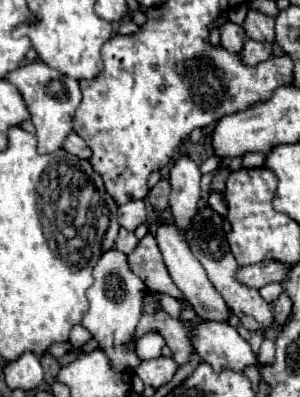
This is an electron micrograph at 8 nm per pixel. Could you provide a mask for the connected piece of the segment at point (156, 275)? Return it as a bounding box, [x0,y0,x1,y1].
[129,233,185,301]

